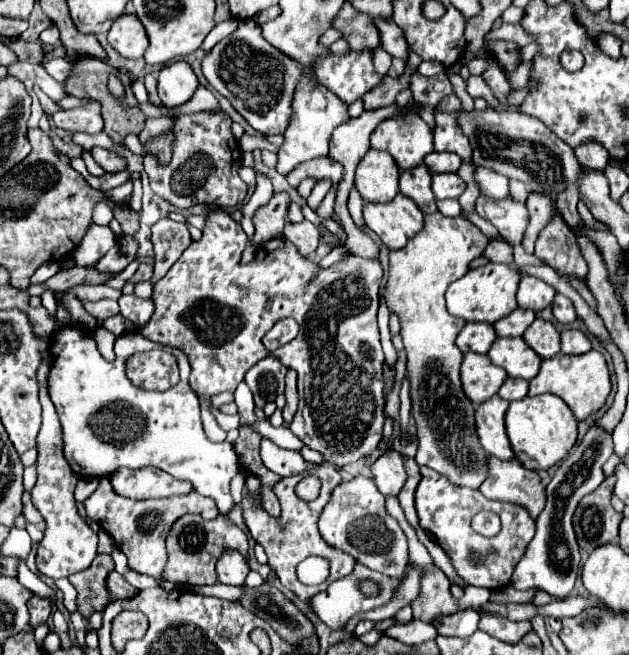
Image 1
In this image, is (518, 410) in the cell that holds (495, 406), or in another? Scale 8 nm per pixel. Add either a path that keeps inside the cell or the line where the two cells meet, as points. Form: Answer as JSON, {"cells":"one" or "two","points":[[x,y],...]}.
{"cells":"two","points":[[510,402],[505,415],[505,425],[516,458]]}

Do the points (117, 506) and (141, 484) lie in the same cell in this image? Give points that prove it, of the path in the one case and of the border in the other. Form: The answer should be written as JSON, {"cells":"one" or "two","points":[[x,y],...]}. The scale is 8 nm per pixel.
{"cells":"two","points":[[109,476],[115,493],[136,500],[181,496],[193,491]]}

